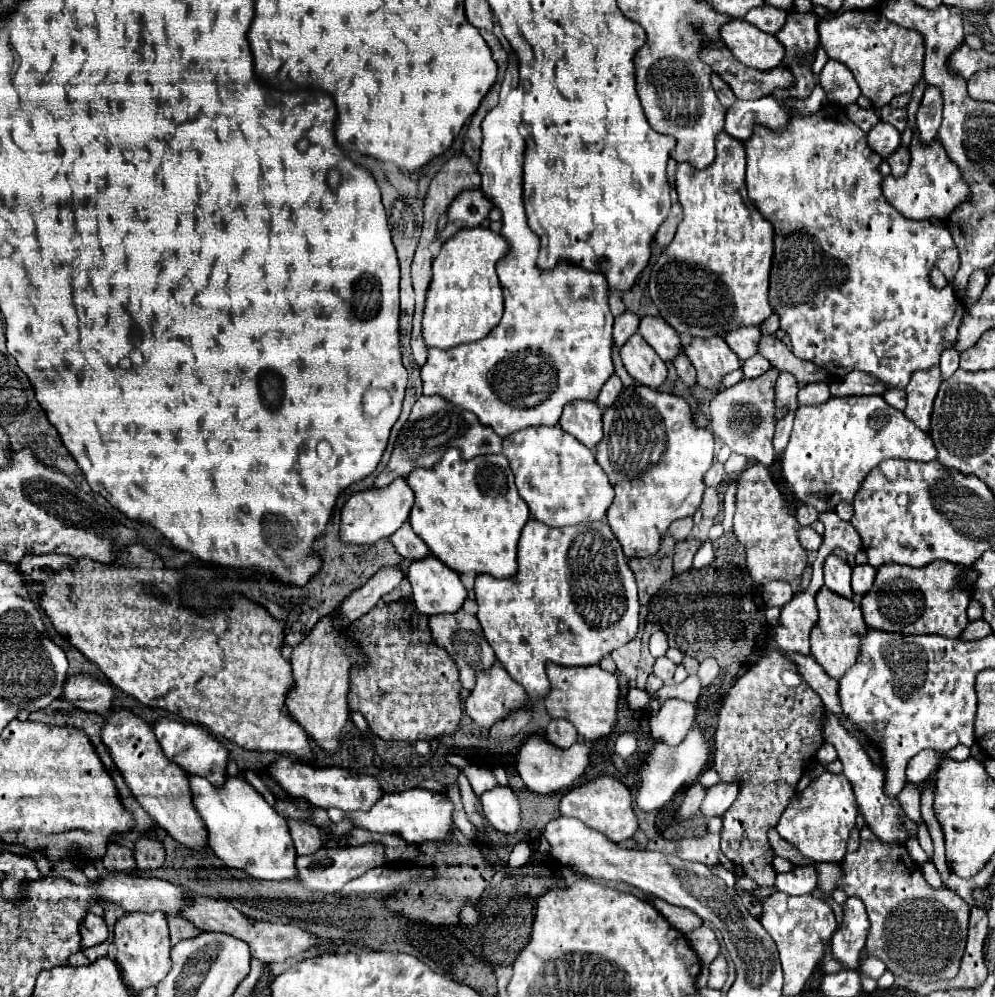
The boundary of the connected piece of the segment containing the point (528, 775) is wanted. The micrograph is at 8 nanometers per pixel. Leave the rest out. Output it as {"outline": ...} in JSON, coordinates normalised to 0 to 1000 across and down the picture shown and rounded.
{"outline":[[[533,737],[527,747],[521,751],[519,755],[519,773],[523,775],[525,783],[543,797],[551,797],[563,791],[573,789],[581,779],[585,779],[585,775],[591,771],[593,767],[593,755],[595,749],[593,747],[585,747],[585,745],[577,745],[573,751],[561,751],[557,747],[553,747],[547,739],[543,737]]]}

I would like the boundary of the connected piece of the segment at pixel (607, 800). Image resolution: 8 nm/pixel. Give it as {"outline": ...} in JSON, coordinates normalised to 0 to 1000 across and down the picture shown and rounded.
{"outline":[[[601,779],[597,783],[591,783],[575,793],[571,793],[563,803],[563,815],[569,819],[583,821],[587,827],[607,836],[611,842],[615,842],[619,846],[633,842],[641,834],[641,827],[643,827],[643,823],[637,815],[637,809],[635,809],[633,791],[617,779]]]}

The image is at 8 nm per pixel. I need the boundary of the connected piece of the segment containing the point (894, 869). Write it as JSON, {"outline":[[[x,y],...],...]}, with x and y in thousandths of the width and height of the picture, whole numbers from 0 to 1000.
{"outline":[[[870,827],[864,834],[864,850],[858,856],[850,856],[850,860],[844,864],[846,880],[842,884],[842,892],[846,892],[850,898],[864,900],[870,908],[874,932],[870,940],[870,954],[882,962],[886,962],[901,980],[909,984],[943,984],[943,982],[957,982],[963,976],[965,962],[971,948],[971,934],[973,934],[973,916],[975,908],[967,904],[959,894],[955,892],[937,892],[927,876],[925,870],[917,864],[917,860],[911,856],[907,848],[890,848],[870,831]]]}

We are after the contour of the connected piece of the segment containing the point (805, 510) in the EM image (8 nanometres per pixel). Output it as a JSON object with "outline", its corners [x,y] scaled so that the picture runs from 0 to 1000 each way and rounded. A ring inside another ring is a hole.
{"outline":[[[804,507],[802,515],[800,515],[800,521],[802,521],[804,527],[816,527],[822,521],[822,513],[814,511],[812,507]]]}

